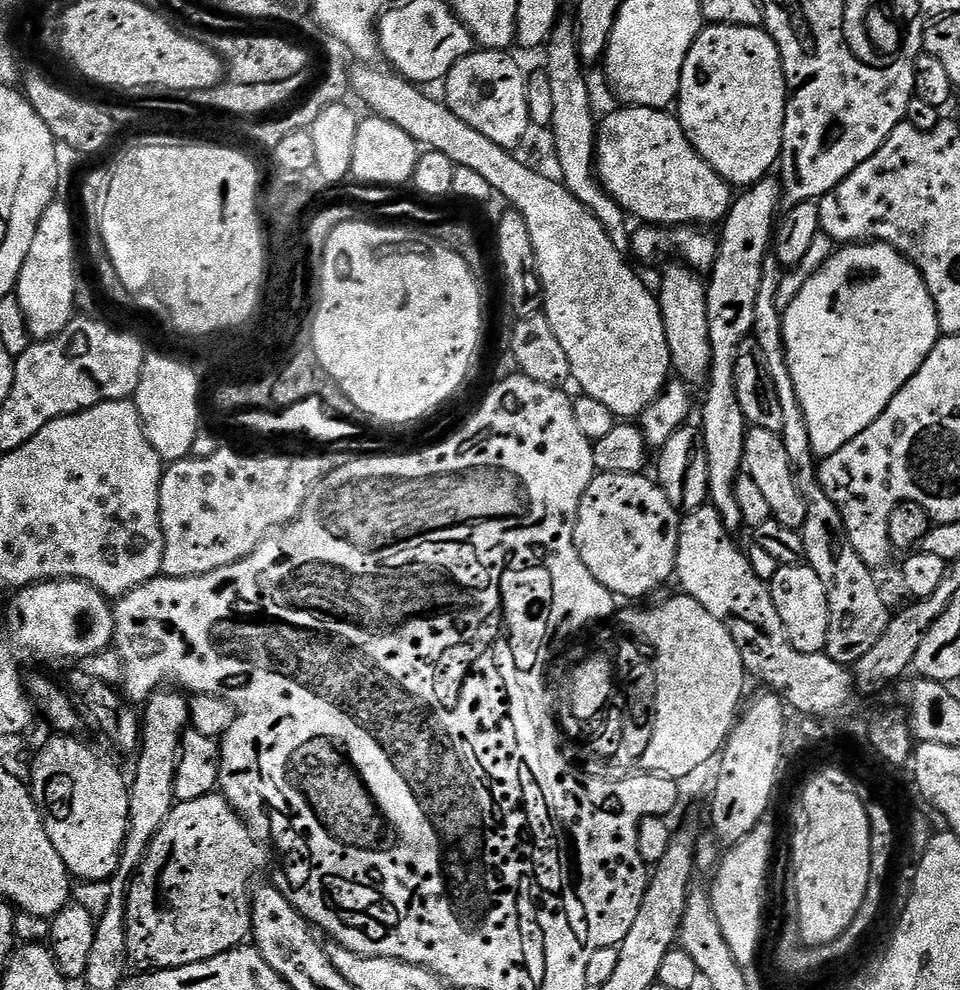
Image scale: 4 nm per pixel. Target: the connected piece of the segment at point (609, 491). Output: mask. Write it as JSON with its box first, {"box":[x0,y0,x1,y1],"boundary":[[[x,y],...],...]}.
{"box":[576,472,681,598],"boundary":[[[635,472],[599,473],[590,482],[576,515],[576,549],[582,558],[582,562],[586,562],[586,570],[590,570],[590,574],[594,574],[594,578],[598,578],[598,582],[602,582],[602,586],[606,586],[620,598],[623,596],[644,596],[647,592],[654,591],[659,584],[666,583],[668,579],[671,581],[676,570],[676,536],[680,533],[681,517],[678,515],[676,507],[670,502],[670,498],[666,498],[666,494],[660,488],[659,483],[655,479],[647,480],[646,477],[647,475]]]}

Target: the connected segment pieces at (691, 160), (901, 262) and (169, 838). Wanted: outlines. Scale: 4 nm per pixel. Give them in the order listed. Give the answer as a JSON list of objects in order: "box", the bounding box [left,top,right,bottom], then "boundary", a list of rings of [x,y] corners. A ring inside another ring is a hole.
[{"box":[596,106,733,226],"boundary":[[[620,106],[598,124],[596,168],[604,191],[624,209],[629,217],[637,216],[648,226],[660,224],[716,224],[719,225],[732,208],[733,185],[722,179],[694,150],[690,138],[682,130],[679,119],[671,111],[658,108]]]},{"box":[782,244,942,458],"boundary":[[[854,244],[841,247],[836,251],[840,252],[832,252],[829,255],[828,261],[821,265],[802,286],[798,298],[794,298],[794,302],[790,302],[790,306],[783,309],[782,312],[784,317],[784,345],[790,366],[790,378],[794,378],[794,390],[798,394],[798,402],[804,411],[806,426],[810,430],[812,451],[820,458],[827,458],[838,450],[842,450],[842,446],[846,446],[846,442],[858,438],[858,434],[862,434],[862,430],[866,430],[866,426],[870,426],[880,417],[882,410],[886,410],[886,406],[890,406],[894,394],[898,394],[898,390],[902,390],[902,386],[906,386],[906,382],[922,366],[922,362],[942,335],[930,290],[920,272],[902,253],[894,250],[889,244]]]},{"box":[126,794,269,970],"boundary":[[[209,794],[193,800],[181,800],[173,807],[172,813],[160,827],[160,833],[153,838],[152,845],[148,847],[148,853],[144,855],[144,860],[140,863],[130,884],[130,899],[126,907],[128,910],[128,954],[133,965],[153,964],[151,967],[156,970],[190,966],[194,962],[206,962],[218,954],[229,952],[231,948],[241,947],[247,941],[244,939],[249,939],[252,930],[252,902],[254,899],[252,879],[267,866],[269,845],[259,844],[255,834],[243,823],[247,824],[223,794]]]}]

